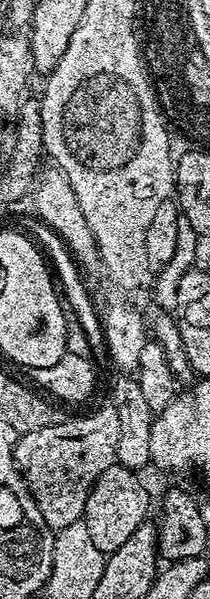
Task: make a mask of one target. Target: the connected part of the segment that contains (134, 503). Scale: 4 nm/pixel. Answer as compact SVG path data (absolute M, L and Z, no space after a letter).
M121 465L110 466L97 476L97 484L89 492L89 500L85 500L85 512L81 521L89 528L89 536L93 544L102 554L117 552L137 528L148 521L147 509L151 506L151 494L140 475Z

